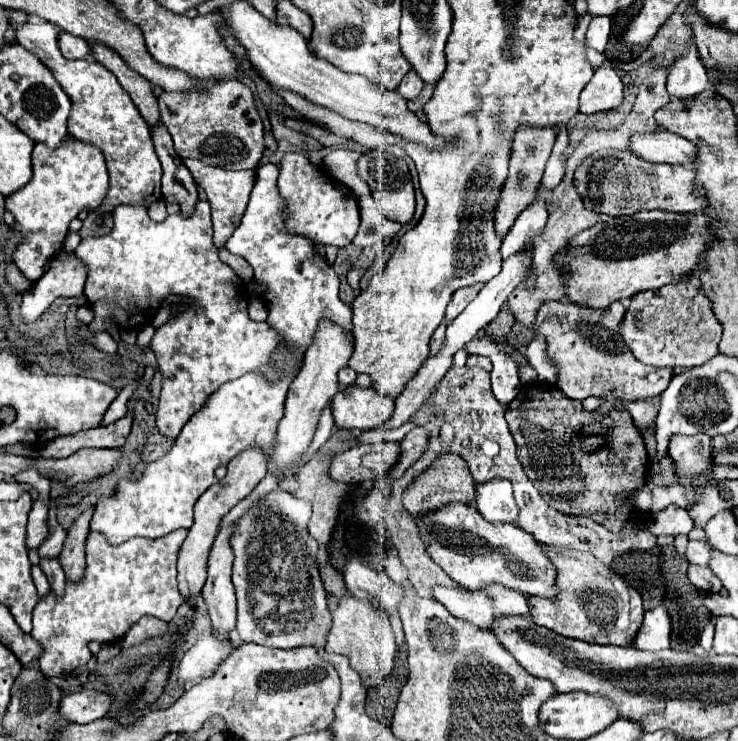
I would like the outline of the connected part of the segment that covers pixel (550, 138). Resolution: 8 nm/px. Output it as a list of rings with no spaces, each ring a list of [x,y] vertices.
[[[522,125],[514,137],[512,147],[512,157],[509,161],[509,173],[504,189],[500,193],[500,201],[494,213],[494,223],[496,223],[496,231],[500,237],[504,237],[508,233],[508,227],[512,227],[514,219],[518,217],[518,213],[530,203],[530,199],[534,199],[534,191],[538,189],[538,183],[544,174],[544,165],[552,153],[554,147],[554,139],[556,139],[556,131],[554,127],[528,127]]]

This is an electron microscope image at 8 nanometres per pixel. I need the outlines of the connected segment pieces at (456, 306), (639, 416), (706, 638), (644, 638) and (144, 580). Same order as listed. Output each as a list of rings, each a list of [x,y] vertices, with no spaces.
[[[470,285],[470,287],[462,287],[454,293],[454,299],[450,301],[450,307],[446,307],[446,319],[452,321],[474,297],[476,293],[482,289],[482,285]]]
[[[634,401],[628,403],[628,411],[632,413],[632,419],[636,427],[652,427],[654,429],[654,419],[656,419],[656,409],[648,401]]]
[[[709,623],[700,634],[698,644],[707,651],[711,650],[714,639],[714,633],[715,626],[712,623]]]
[[[664,605],[644,613],[642,627],[632,641],[638,651],[662,651],[670,647],[670,617]]]
[[[178,529],[172,531],[170,535],[158,537],[158,539],[146,539],[146,537],[132,537],[122,545],[110,545],[102,533],[92,531],[86,539],[86,569],[84,577],[80,581],[70,581],[66,579],[66,587],[62,595],[54,595],[50,589],[46,597],[38,601],[34,607],[34,627],[32,627],[32,637],[40,643],[42,655],[38,657],[40,671],[46,679],[52,677],[62,677],[66,673],[72,673],[74,669],[82,667],[88,663],[88,643],[98,641],[98,643],[114,643],[122,639],[128,629],[144,615],[154,615],[164,621],[174,619],[178,607],[184,603],[182,593],[178,591],[176,583],[176,561],[178,561],[178,551],[188,535],[188,529]]]

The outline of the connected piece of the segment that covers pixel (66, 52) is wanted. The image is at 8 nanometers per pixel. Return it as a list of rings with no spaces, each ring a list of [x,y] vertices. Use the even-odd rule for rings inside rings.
[[[64,31],[58,37],[58,47],[60,47],[60,51],[66,59],[86,59],[88,53],[90,53],[88,41],[78,39],[76,35],[70,35],[70,33],[64,33]]]

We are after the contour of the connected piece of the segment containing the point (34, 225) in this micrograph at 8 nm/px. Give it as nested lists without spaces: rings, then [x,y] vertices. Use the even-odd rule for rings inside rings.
[[[72,137],[54,151],[36,143],[32,165],[34,177],[22,189],[6,197],[6,209],[16,217],[14,229],[24,235],[24,241],[14,251],[14,263],[26,279],[36,281],[44,274],[46,261],[60,251],[70,221],[80,211],[92,211],[100,205],[108,191],[108,171],[102,153],[96,147],[74,141]]]

